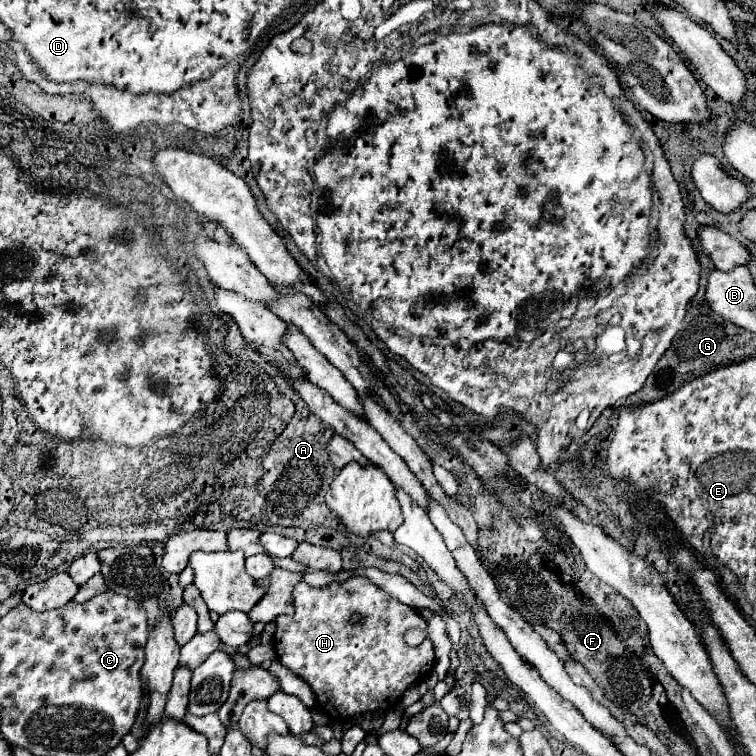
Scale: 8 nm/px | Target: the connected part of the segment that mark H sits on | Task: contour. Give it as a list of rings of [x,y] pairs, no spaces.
[[[357,576],[343,584],[331,584],[327,588],[313,588],[305,582],[293,590],[295,612],[291,616],[277,616],[275,652],[279,662],[301,676],[313,690],[317,704],[333,718],[351,718],[365,712],[381,712],[393,708],[401,694],[423,676],[427,676],[435,664],[435,652],[431,640],[423,640],[411,648],[405,644],[403,634],[411,628],[427,628],[427,622],[415,608],[395,600],[369,578]]]

